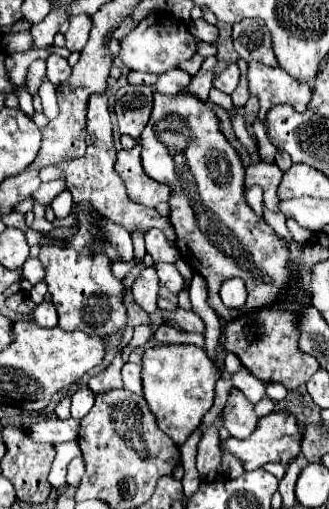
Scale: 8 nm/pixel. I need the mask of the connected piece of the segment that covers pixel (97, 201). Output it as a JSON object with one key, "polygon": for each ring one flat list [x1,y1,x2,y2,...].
{"polygon":[[94,95,90,99,90,103,88,103,88,135,86,135,86,143,88,143,88,149,86,149,84,157,80,157,76,161,60,163,56,167,44,167,40,171,40,177,42,179,56,179,60,175,66,181,68,191,72,193,74,201,90,201,100,215,104,215,112,223,124,225,128,231,140,229,142,233,146,233,148,229,157,227,163,231,172,245,175,246,176,233,172,223,170,223,170,219,162,217,156,209,144,207,144,205,134,203,132,199,128,199,124,183,122,183,122,179,114,171,116,149,114,149,114,143,112,143,112,123,110,123,106,95]]}

